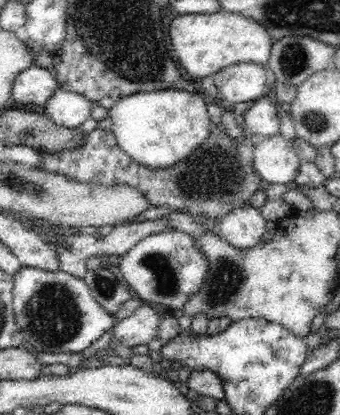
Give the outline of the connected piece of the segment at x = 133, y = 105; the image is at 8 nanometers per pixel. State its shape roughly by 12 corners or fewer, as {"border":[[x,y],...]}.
{"border":[[164,90],[109,110],[120,147],[166,169],[209,136],[210,99]]}

